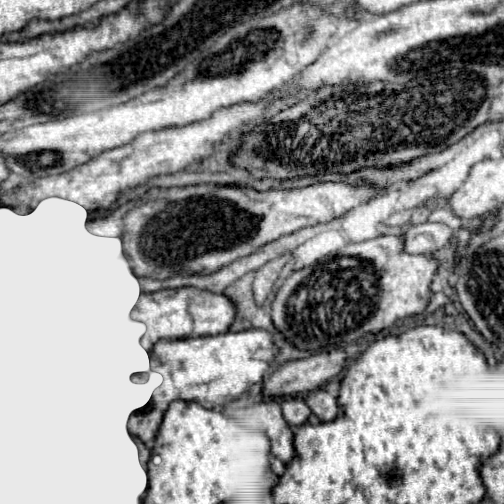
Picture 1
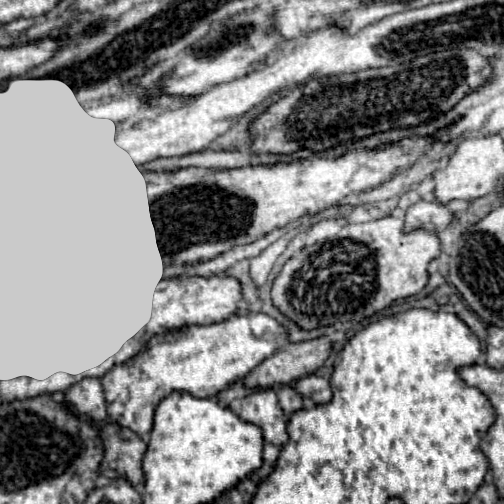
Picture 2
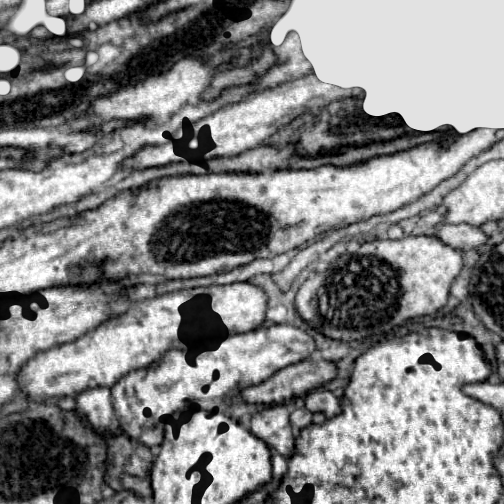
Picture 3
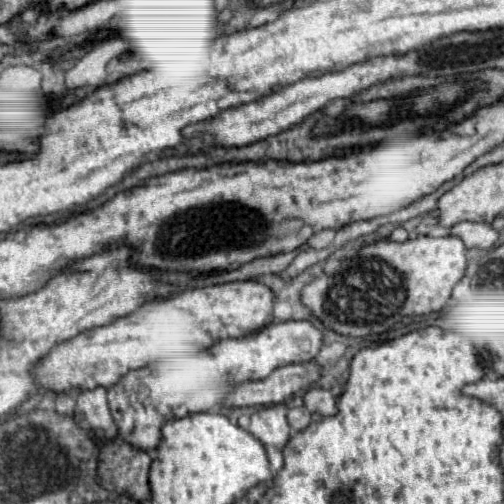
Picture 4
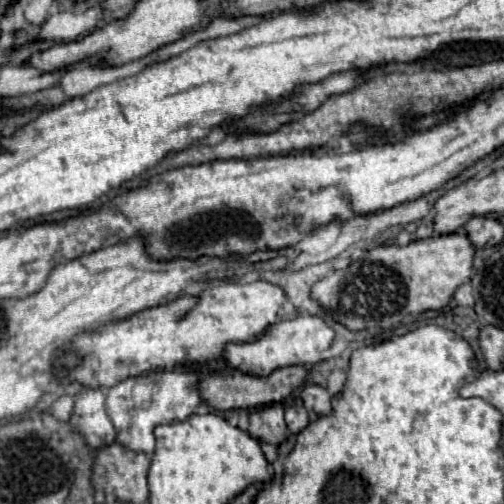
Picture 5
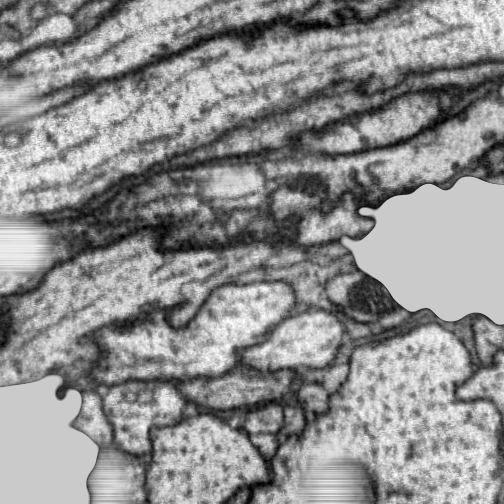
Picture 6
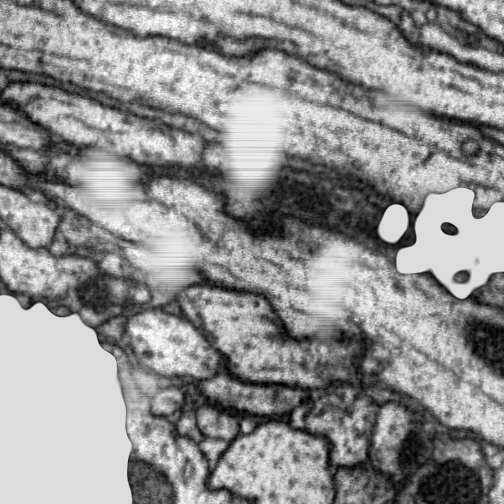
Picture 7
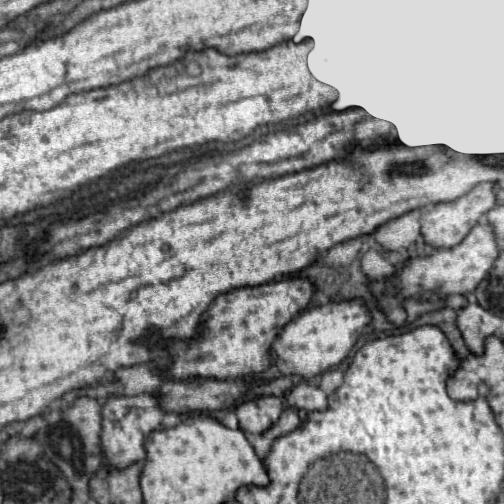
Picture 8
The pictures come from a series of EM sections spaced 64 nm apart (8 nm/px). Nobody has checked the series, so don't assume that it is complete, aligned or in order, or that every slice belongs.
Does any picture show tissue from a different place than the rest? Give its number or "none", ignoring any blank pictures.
none

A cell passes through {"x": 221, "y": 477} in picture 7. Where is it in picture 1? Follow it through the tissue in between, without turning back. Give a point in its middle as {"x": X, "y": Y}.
{"x": 203, "y": 460}

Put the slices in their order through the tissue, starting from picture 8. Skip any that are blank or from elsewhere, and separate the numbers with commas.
8, 7, 6, 5, 4, 3, 2, 1

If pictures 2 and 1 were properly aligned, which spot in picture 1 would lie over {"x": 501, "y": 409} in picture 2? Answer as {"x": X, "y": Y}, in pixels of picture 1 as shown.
{"x": 503, "y": 430}

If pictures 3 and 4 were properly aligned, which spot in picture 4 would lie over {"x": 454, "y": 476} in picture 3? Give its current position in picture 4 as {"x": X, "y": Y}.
{"x": 454, "y": 476}

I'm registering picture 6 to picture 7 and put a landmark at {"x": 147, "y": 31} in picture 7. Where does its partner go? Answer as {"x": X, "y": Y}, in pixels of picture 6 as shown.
{"x": 338, "y": 27}

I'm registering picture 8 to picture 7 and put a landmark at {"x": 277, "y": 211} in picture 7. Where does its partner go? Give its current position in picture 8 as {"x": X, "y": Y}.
{"x": 205, "y": 205}

